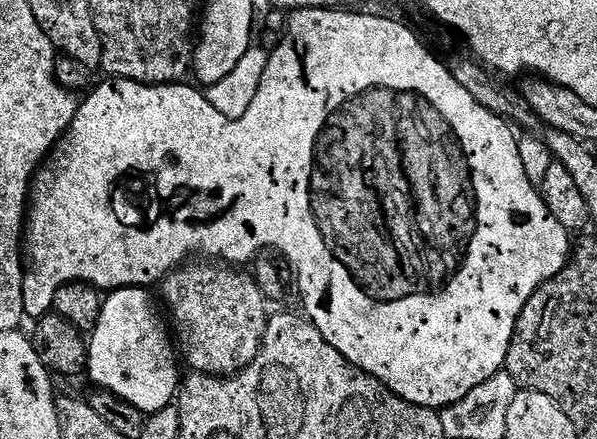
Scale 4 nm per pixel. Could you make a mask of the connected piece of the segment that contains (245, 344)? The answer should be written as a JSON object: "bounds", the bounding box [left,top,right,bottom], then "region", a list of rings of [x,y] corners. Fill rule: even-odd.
{"bounds":[161,260,269,374],"region":[[[191,260],[167,275],[161,283],[162,305],[165,310],[167,305],[171,313],[174,337],[183,338],[182,361],[187,361],[196,374],[237,374],[254,360],[261,348],[269,306],[254,277],[239,270],[242,269],[231,264]]]}

